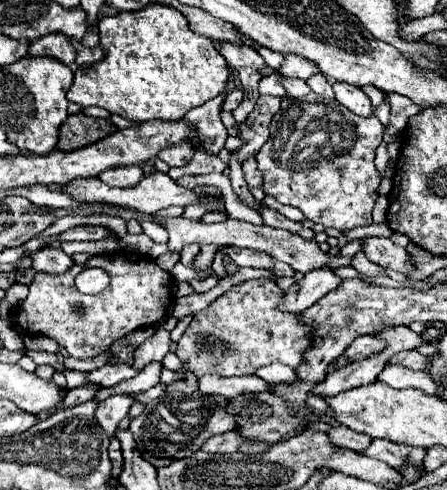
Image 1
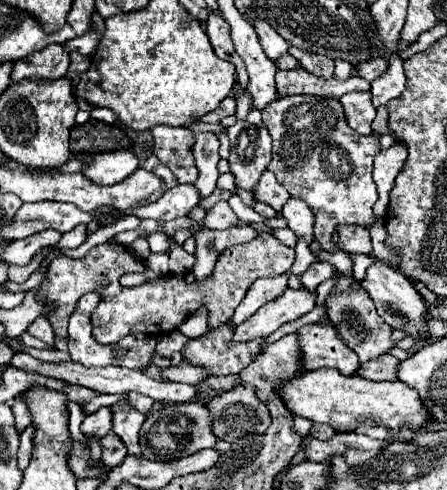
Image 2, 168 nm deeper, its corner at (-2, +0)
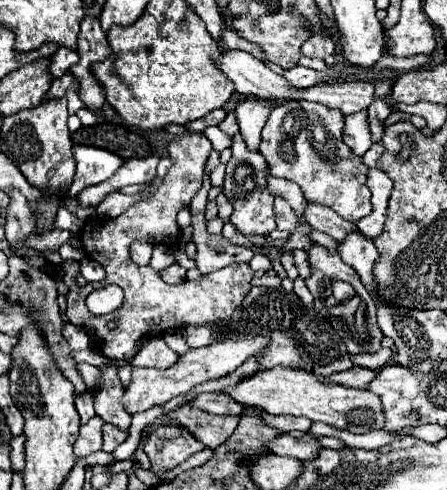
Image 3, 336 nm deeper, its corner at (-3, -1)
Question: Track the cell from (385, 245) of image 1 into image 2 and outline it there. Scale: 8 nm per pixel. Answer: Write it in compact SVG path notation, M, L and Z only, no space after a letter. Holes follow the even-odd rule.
M340 225L340 229L336 229L336 233L338 233L338 247L342 251L364 253L364 255L372 253L368 229L360 227L360 225Z

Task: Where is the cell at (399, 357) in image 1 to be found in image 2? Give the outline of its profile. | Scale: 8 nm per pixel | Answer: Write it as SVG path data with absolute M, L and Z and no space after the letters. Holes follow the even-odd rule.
M384 355L378 357L376 361L368 361L368 365L360 365L360 369L356 371L356 375L368 379L368 381L396 381L396 367L398 367L398 359L392 355Z

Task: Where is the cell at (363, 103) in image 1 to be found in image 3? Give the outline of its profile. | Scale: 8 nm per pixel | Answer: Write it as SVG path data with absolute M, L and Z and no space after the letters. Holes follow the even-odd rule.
M367 110L353 112L345 116L345 130L343 130L345 144L359 156L363 156L371 146L371 128L367 120Z

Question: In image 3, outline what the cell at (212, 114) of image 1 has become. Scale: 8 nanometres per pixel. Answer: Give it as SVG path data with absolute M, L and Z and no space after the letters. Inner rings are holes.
M211 150L207 158L207 170L203 176L203 186L201 190L193 196L189 210L191 210L191 240L197 246L197 256L195 264L201 274L209 274L219 270L221 266L227 266L231 262L249 262L253 258L251 248L231 244L225 236L215 236L207 232L207 220L205 220L205 204L207 204L207 194L211 190L211 172L219 164L219 152Z

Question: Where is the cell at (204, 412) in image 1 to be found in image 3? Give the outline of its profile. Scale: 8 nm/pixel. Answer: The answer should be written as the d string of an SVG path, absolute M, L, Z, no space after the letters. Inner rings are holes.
M177 424L159 426L145 442L145 454L149 456L153 472L171 470L203 448L205 446L201 446L201 442L191 432Z

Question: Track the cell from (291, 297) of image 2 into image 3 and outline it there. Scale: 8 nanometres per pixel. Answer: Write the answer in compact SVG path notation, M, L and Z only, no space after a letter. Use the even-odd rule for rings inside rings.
M251 334L251 336L243 336L243 338L225 338L225 340L213 342L211 346L189 350L187 354L179 356L179 360L167 370L133 366L131 368L131 384L125 390L125 408L131 414L135 414L135 412L143 412L143 410L153 408L153 406L161 406L179 394L187 394L193 386L197 386L201 382L221 378L221 376L233 372L249 356L255 356L267 344L269 344L269 338L263 334Z

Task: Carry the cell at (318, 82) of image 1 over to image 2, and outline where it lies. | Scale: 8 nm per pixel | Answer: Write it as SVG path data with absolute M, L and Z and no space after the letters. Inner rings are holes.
M290 47L288 49L290 55L294 55L304 69L308 69L310 73L318 75L318 77L324 77L324 79L330 79L334 75L334 61L330 57L320 57L316 53L304 53L302 49L298 47Z

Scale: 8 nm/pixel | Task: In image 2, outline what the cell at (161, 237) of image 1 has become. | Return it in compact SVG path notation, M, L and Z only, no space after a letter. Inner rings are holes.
M172 238L170 242L169 253L169 267L170 271L176 275L176 277L186 277L190 271L192 271L192 265L194 265L194 255L186 253L180 245L178 245Z

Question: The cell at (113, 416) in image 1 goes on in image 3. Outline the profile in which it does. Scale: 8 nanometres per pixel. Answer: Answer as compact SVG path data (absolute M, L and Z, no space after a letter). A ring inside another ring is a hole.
M93 416L87 424L81 426L79 438L73 444L73 450L75 450L77 458L85 458L91 452L101 450L101 428L103 428L103 424L105 422L99 416Z

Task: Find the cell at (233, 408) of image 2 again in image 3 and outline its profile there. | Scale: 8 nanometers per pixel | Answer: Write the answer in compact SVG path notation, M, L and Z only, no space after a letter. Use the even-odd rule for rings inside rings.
M189 404L169 412L167 418L169 422L187 428L207 448L217 448L219 444L223 444L237 430L239 424L239 416L217 416Z

